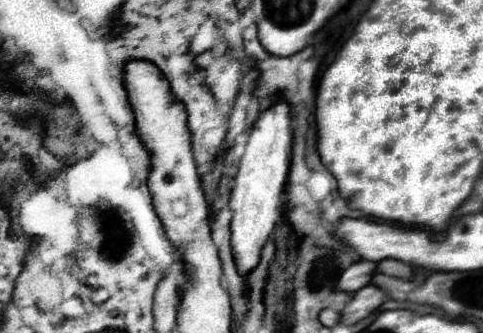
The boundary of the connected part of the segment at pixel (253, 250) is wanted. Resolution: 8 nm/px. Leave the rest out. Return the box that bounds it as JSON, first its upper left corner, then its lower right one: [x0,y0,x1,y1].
[229,99,291,275]

